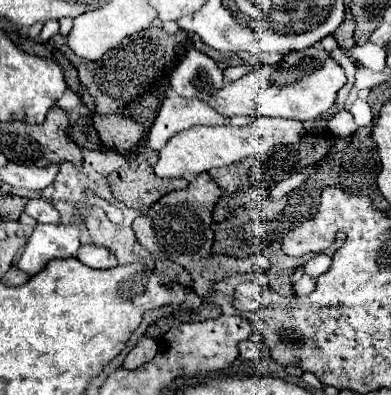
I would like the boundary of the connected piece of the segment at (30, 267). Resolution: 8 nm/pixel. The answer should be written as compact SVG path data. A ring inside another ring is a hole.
M74 223L60 225L36 225L22 259L16 263L22 271L36 275L48 261L60 257L76 257L80 247L78 227Z

